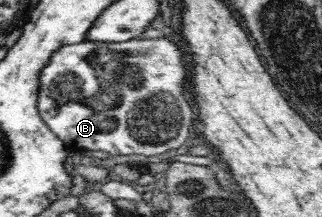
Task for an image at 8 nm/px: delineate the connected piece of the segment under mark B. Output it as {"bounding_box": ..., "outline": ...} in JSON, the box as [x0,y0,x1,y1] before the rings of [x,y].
{"bounding_box":[37,38,192,156],"outline":[[[156,38],[154,40],[132,39],[126,42],[117,43],[90,43],[86,41],[78,44],[63,46],[54,52],[48,64],[42,69],[40,75],[39,97],[37,98],[37,109],[41,114],[42,121],[46,126],[64,142],[70,154],[73,152],[85,152],[88,150],[102,150],[111,155],[122,154],[142,154],[142,156],[156,156],[163,152],[168,152],[172,148],[184,145],[192,133],[192,106],[186,100],[186,90],[188,90],[188,63],[184,62],[184,53],[180,51],[178,43],[166,38]]]}

